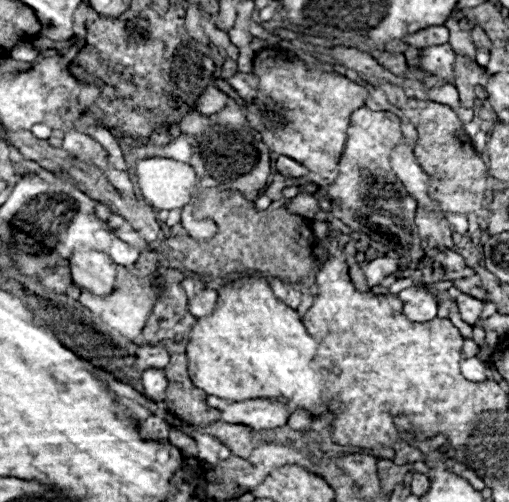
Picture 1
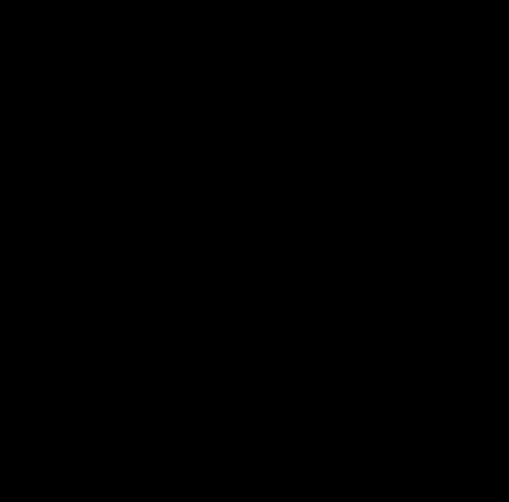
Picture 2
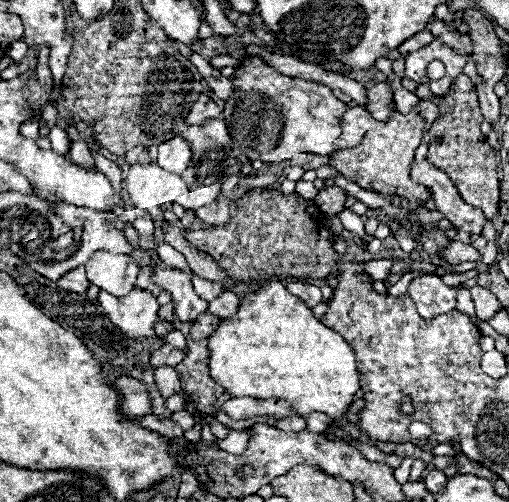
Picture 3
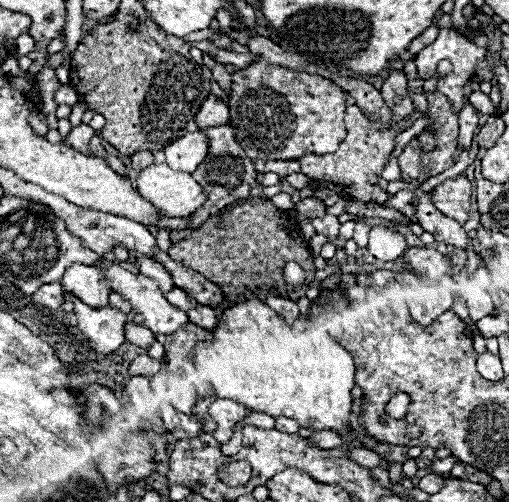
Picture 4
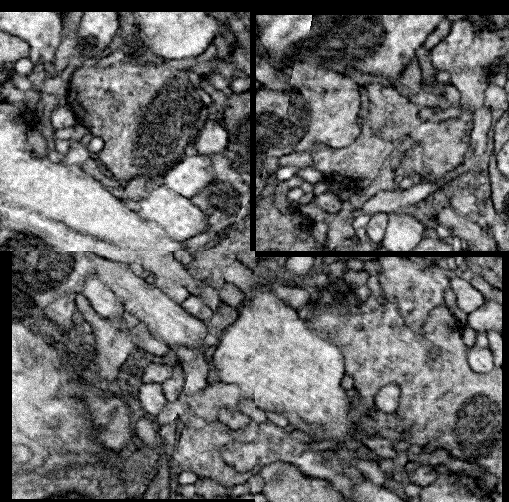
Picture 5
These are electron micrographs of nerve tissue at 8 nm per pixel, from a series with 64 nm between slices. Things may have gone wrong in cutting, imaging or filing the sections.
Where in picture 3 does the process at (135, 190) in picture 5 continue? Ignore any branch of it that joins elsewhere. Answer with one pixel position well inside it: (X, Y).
(137, 156)

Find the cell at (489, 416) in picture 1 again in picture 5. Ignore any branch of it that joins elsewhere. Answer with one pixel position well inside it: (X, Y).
(471, 415)

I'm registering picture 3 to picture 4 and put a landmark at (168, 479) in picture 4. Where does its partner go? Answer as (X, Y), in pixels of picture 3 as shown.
(176, 477)

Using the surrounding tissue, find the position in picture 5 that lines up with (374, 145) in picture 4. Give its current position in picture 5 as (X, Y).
(388, 141)

